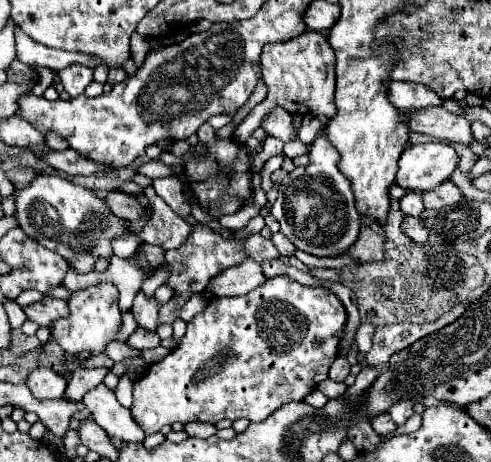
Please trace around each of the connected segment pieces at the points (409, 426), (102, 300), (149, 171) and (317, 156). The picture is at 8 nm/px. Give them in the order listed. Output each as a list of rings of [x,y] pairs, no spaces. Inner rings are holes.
[[[413,413],[413,415],[409,417],[409,421],[407,421],[403,427],[397,427],[397,429],[395,429],[393,433],[389,433],[385,439],[393,437],[393,435],[401,435],[401,433],[413,433],[419,425],[421,425],[421,415],[419,415],[419,413]]]
[[[99,283],[95,287],[81,289],[71,295],[69,299],[69,317],[59,319],[51,327],[53,339],[71,355],[81,351],[89,351],[91,355],[99,355],[105,351],[107,343],[115,341],[117,333],[121,331],[121,313],[117,307],[119,291],[113,283]]]
[[[149,161],[149,163],[141,165],[137,171],[143,173],[143,175],[147,175],[147,177],[151,177],[151,179],[157,179],[157,177],[171,177],[171,175],[173,175],[171,165],[161,163],[161,161]]]
[[[323,129],[309,149],[309,161],[311,163],[305,167],[295,167],[279,183],[279,197],[271,207],[271,215],[279,221],[281,231],[297,249],[315,257],[337,257],[349,251],[357,241],[361,215],[357,213],[349,179],[337,167],[337,149],[325,139]]]

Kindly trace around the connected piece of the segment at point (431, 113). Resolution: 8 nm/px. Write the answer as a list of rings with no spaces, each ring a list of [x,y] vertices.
[[[433,107],[433,109],[421,109],[413,113],[405,113],[409,117],[409,129],[417,133],[427,133],[437,139],[447,139],[447,141],[457,141],[457,143],[473,143],[475,137],[471,133],[471,123],[465,117],[453,115],[445,111],[443,107]]]

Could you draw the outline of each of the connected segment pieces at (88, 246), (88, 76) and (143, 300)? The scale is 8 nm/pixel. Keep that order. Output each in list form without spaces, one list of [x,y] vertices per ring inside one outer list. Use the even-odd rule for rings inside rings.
[[[39,175],[25,189],[15,193],[17,199],[17,219],[21,221],[21,229],[39,241],[43,247],[57,251],[73,271],[89,273],[99,257],[113,257],[111,241],[119,235],[127,235],[129,229],[125,221],[117,219],[105,207],[105,199],[97,197],[93,189],[71,183],[69,179],[55,175]]]
[[[69,65],[63,71],[59,71],[57,75],[59,75],[65,91],[71,97],[79,97],[85,91],[85,87],[93,81],[93,71],[83,65]]]
[[[137,291],[131,311],[133,311],[139,327],[145,327],[149,331],[157,329],[157,311],[159,311],[159,307],[157,307],[157,303],[153,303],[153,297],[145,295],[143,291]]]

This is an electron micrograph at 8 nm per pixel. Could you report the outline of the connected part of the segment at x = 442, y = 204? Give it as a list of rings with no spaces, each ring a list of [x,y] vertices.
[[[453,181],[443,183],[441,187],[437,187],[435,191],[423,193],[423,203],[427,209],[445,209],[451,205],[457,205],[461,201],[463,193],[457,189],[457,185]]]

